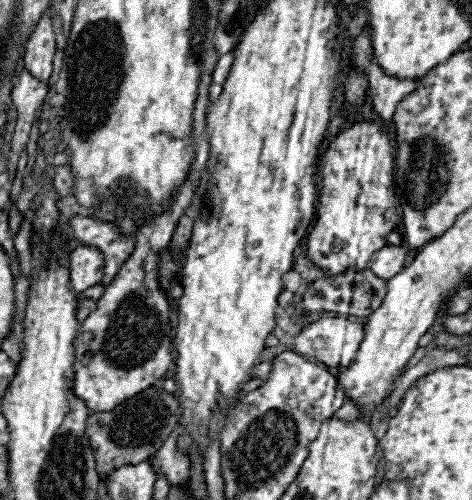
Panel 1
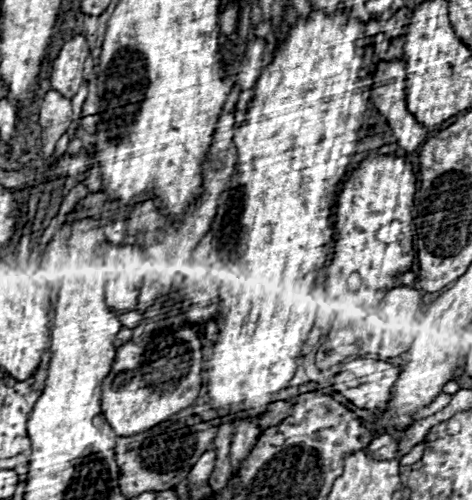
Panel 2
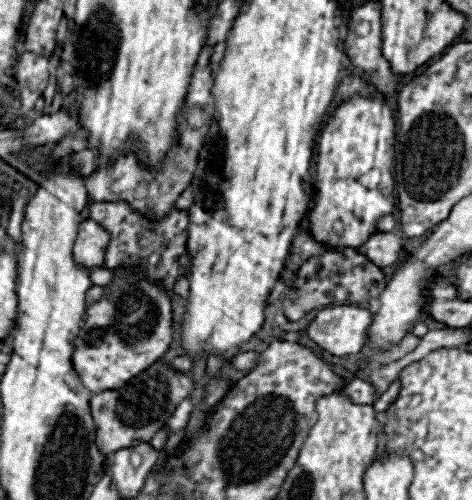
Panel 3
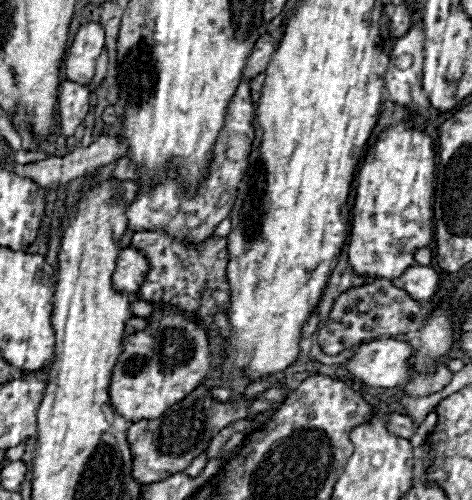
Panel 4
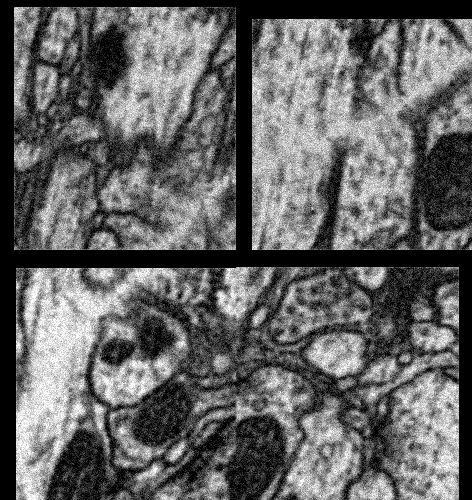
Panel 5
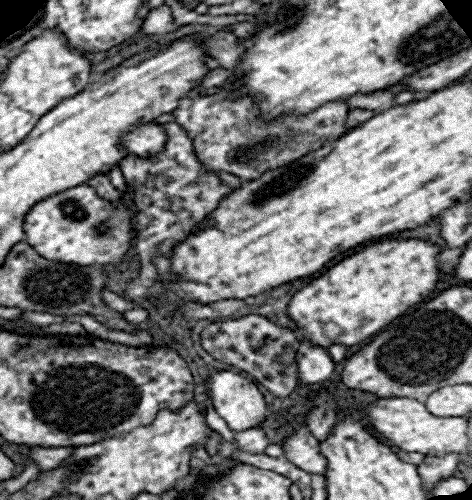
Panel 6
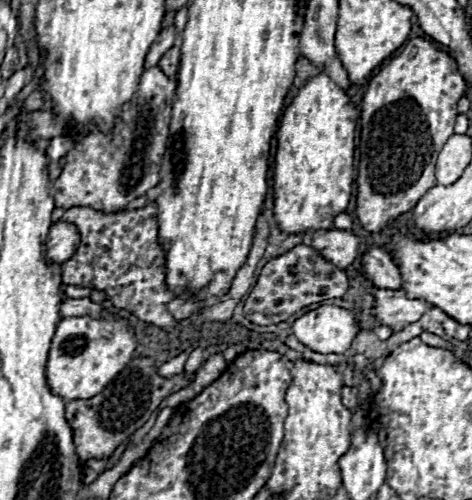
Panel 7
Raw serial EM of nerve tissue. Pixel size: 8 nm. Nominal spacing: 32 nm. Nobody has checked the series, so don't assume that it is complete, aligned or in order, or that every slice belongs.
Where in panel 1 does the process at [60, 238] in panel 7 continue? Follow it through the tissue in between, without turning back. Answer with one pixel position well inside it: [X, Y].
[86, 264]

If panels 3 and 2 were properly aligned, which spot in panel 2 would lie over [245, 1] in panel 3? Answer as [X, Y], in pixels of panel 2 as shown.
[272, 49]

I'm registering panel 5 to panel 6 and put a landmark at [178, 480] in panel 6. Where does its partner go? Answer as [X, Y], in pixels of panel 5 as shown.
[362, 451]

